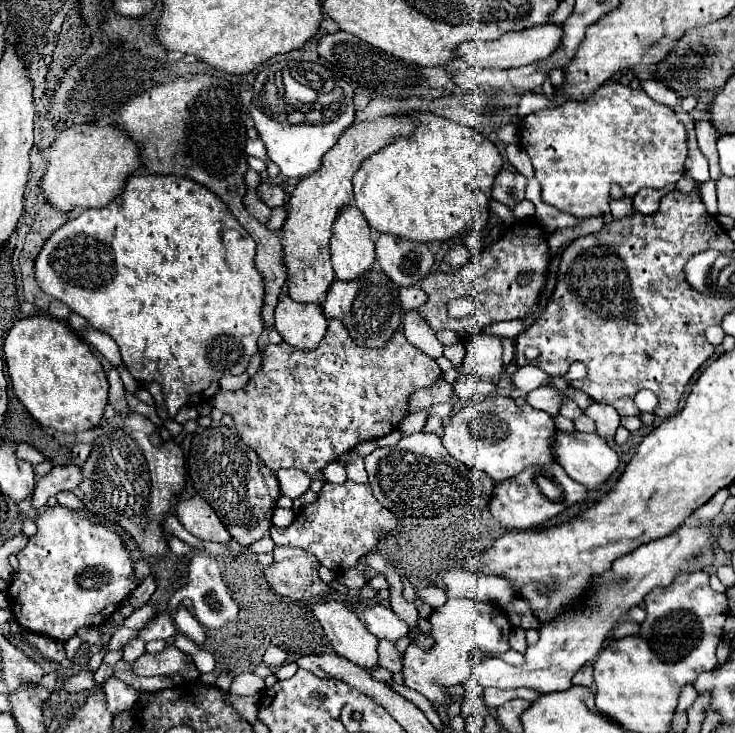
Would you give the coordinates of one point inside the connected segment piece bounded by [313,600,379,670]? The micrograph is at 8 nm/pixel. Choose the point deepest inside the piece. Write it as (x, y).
(351, 639)

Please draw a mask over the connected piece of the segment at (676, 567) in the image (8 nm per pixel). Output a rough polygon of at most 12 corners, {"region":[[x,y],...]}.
{"region":[[709,524],[681,526],[597,576],[585,608],[539,628],[525,662],[481,686],[569,690],[651,588],[713,564]]}

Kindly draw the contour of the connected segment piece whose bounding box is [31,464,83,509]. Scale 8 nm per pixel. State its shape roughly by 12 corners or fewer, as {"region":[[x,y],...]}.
{"region":[[55,466],[35,484],[31,504],[47,500],[83,482],[81,466]]}

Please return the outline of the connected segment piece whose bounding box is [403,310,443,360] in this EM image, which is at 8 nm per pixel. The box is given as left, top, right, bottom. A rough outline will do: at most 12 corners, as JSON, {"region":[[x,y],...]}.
{"region":[[417,310],[405,312],[403,334],[435,360],[443,346]]}

